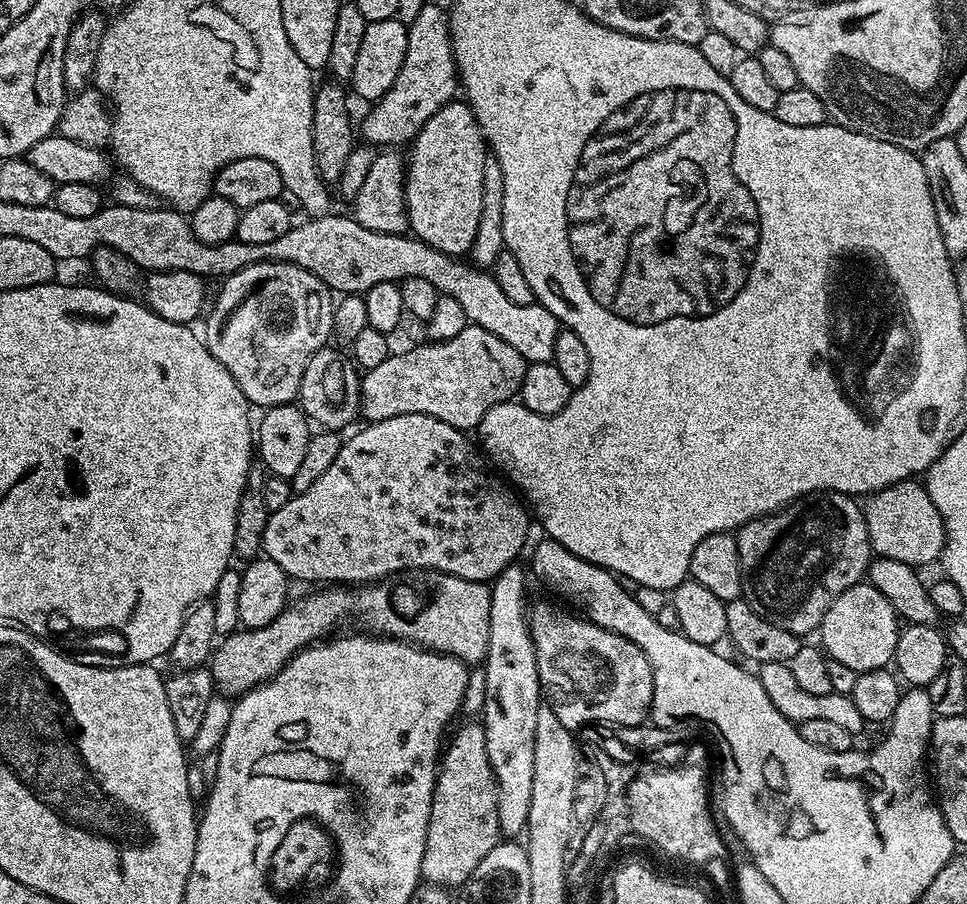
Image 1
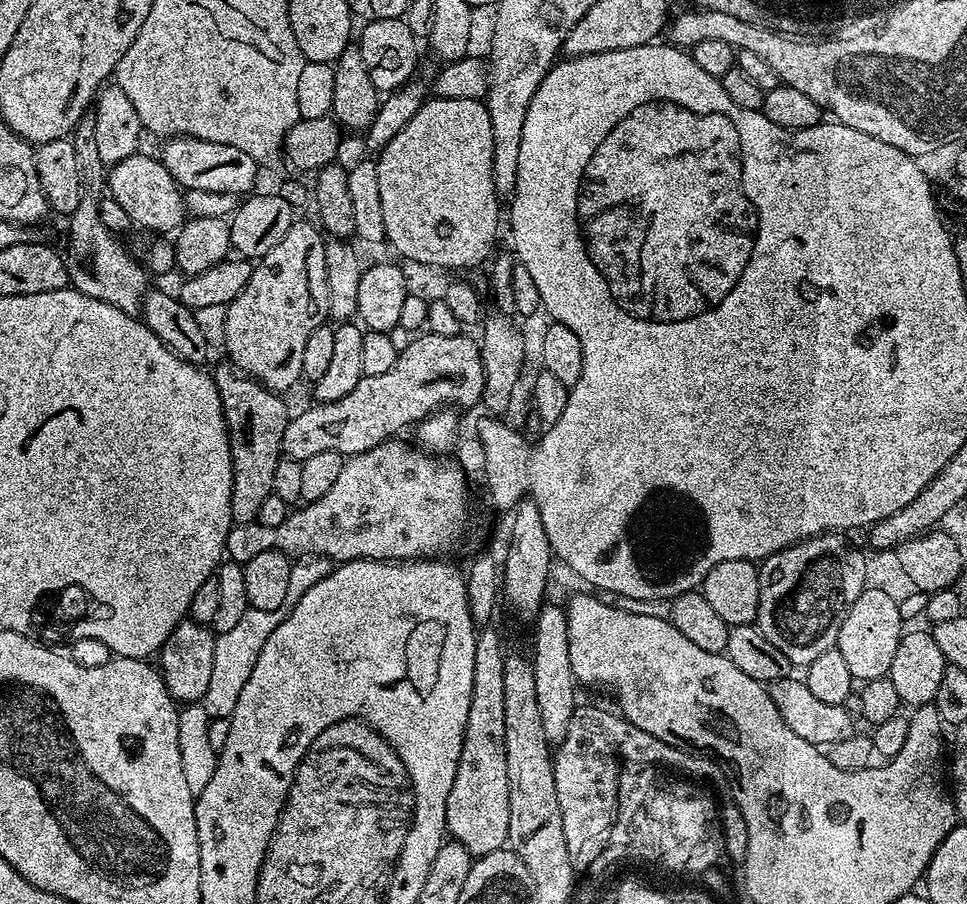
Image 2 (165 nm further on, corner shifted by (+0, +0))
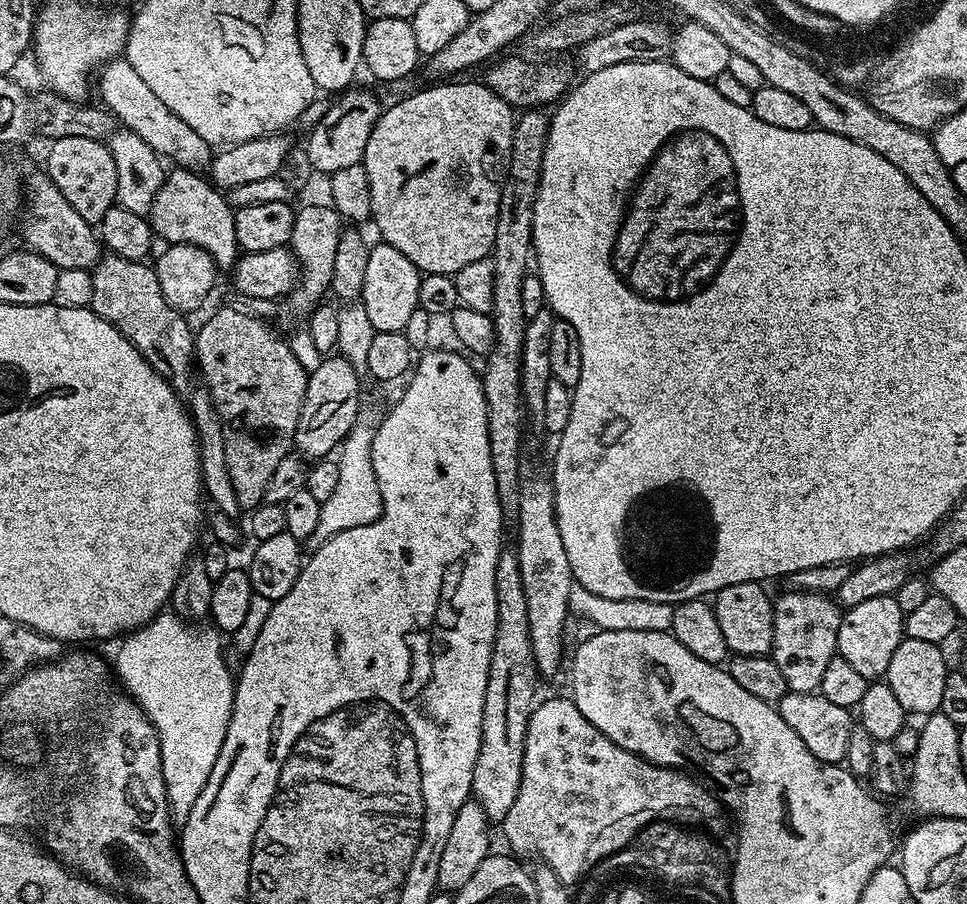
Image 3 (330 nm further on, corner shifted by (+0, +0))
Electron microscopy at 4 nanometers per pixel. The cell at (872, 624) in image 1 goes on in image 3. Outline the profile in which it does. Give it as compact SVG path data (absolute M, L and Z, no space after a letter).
M883 596L882 598L870 598L858 606L847 609L841 615L838 626L838 642L836 651L862 678L870 682L883 677L890 668L890 658L894 658L894 650L898 650L900 641L905 639L904 617L900 603L895 596Z

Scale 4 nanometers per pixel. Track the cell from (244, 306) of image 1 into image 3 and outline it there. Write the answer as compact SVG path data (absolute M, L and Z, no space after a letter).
M331 203L308 204L296 212L296 221L290 241L290 251L298 265L298 283L290 293L290 301L301 314L307 314L325 299L326 289L332 283L334 253L338 251L338 238L342 231L342 218Z

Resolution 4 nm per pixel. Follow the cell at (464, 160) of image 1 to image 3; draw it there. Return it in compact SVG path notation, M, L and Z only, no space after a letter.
M436 82L433 88L413 91L398 106L383 109L370 134L370 142L366 142L363 165L366 178L370 178L370 206L372 207L371 223L376 224L380 231L379 239L383 243L394 246L394 250L402 250L410 262L419 268L421 273L433 276L442 274L453 277L462 266L470 266L470 262L489 259L494 246L494 226L498 226L498 202L500 201L500 186L508 174L508 159L512 153L512 126L514 110L498 94L488 89L487 83L480 84L452 84L456 82Z

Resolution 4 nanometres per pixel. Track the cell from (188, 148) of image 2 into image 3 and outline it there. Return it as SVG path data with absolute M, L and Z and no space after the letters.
M126 58L108 61L99 69L98 80L99 76L101 100L99 103L123 127L138 134L138 138L142 138L146 146L154 149L157 156L165 161L173 160L171 162L173 165L189 170L204 170L211 165L213 145L207 144L197 132L186 126L186 122L182 122L182 118L175 116L166 106L166 102L162 102L162 98L158 98L158 94L154 94L154 90L150 90L146 82L142 82L141 76L135 72L134 66L130 66Z

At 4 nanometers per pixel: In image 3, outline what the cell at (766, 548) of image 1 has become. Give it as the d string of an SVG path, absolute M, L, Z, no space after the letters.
M787 590L781 591L782 594L778 595L774 600L774 607L772 613L774 614L774 642L772 643L772 651L770 658L778 666L778 670L782 670L782 678L786 678L786 686L789 692L814 692L817 691L822 682L822 673L826 671L826 665L830 662L832 656L837 655L836 643L838 642L838 626L840 625L840 618L842 615L842 609L839 604L831 595L823 592L789 592Z

